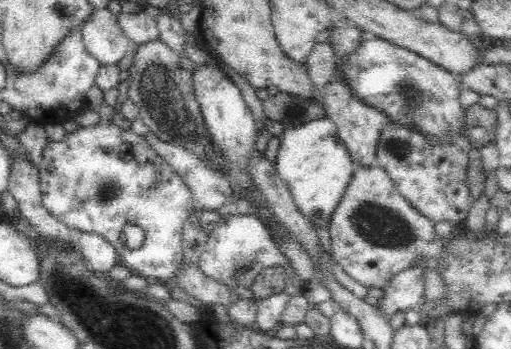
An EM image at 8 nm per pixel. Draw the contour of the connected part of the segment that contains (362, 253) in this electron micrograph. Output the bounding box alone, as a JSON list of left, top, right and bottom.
[327,165,448,289]

